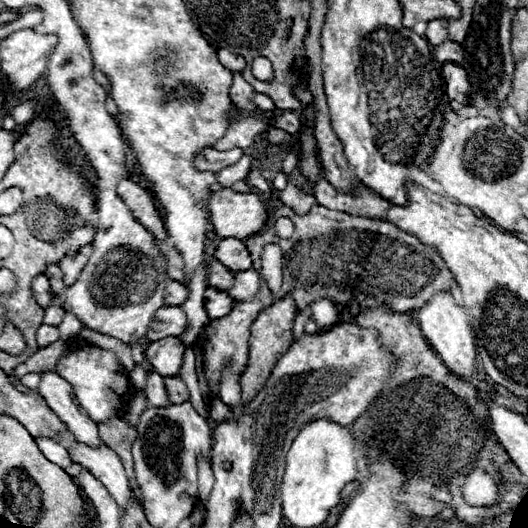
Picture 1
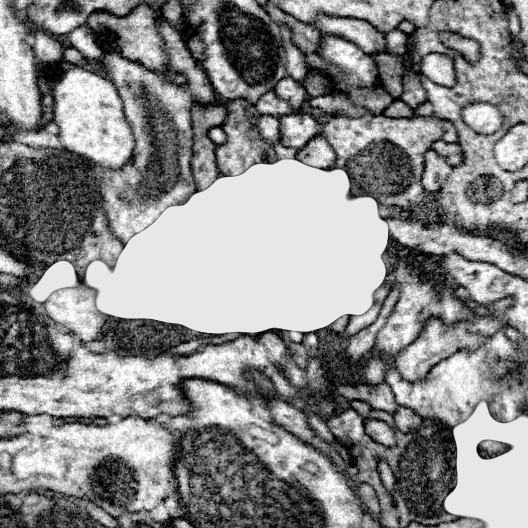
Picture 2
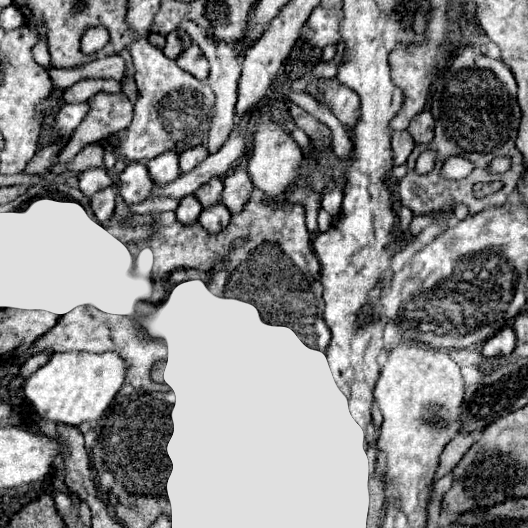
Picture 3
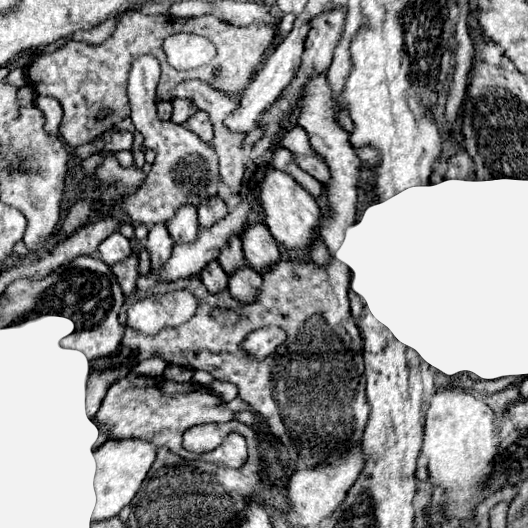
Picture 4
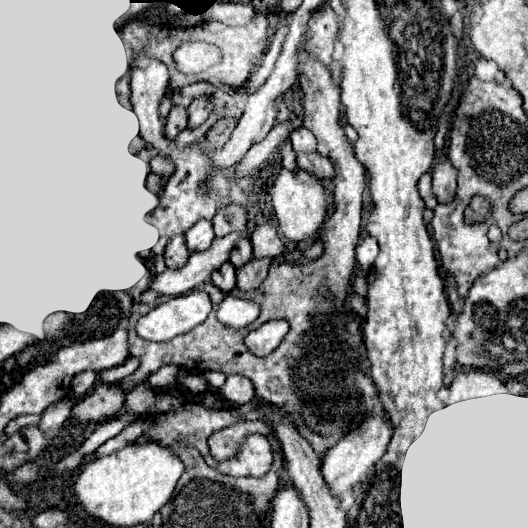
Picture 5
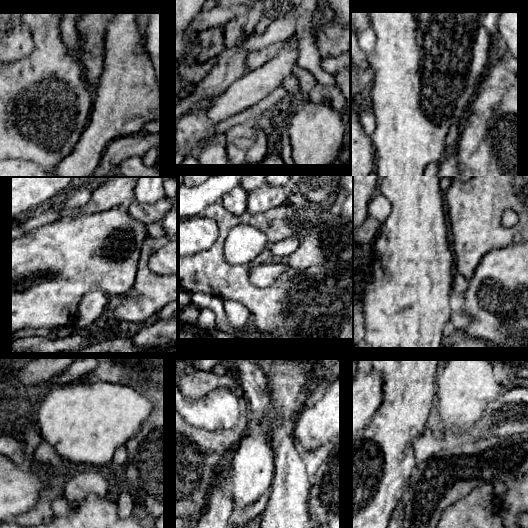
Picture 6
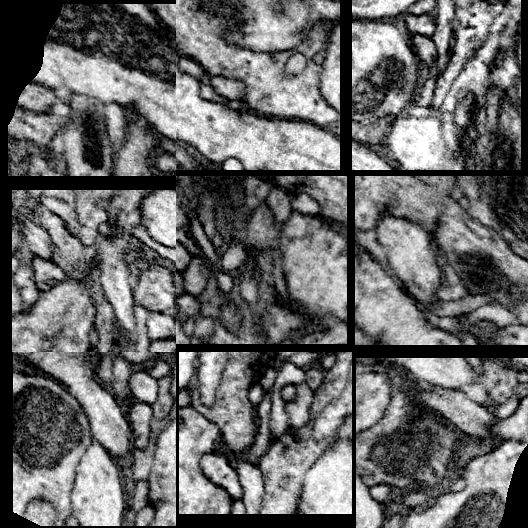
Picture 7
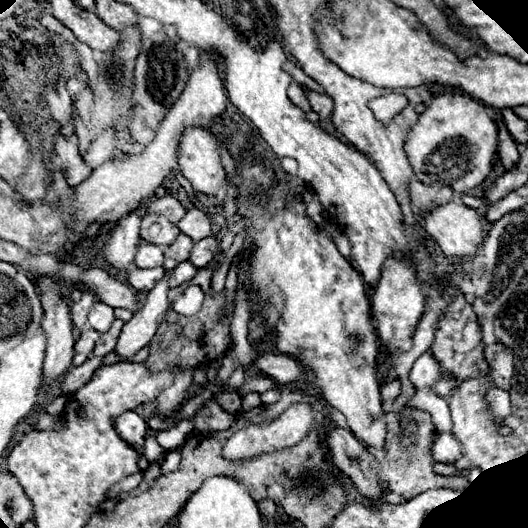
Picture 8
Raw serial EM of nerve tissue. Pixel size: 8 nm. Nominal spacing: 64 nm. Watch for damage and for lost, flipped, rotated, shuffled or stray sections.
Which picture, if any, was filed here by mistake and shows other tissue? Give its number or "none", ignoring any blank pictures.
none

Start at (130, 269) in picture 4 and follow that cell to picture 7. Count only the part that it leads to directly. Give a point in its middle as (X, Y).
(161, 406)

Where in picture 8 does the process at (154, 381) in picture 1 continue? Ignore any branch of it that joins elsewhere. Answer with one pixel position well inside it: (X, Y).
(101, 316)

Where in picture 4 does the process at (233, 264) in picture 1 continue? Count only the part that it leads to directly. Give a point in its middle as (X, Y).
(260, 247)

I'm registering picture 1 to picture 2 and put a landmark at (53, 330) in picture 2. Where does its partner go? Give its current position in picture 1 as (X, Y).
(471, 314)

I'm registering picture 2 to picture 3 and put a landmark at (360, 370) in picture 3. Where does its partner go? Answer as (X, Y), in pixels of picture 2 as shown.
(154, 396)

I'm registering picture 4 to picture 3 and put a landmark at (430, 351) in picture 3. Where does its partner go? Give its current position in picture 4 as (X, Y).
(465, 402)

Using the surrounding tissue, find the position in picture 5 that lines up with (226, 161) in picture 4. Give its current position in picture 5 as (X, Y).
(241, 174)

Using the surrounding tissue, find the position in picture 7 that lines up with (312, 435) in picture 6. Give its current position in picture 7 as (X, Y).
(436, 295)

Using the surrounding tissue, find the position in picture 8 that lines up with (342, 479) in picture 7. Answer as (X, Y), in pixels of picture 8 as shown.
(232, 499)

